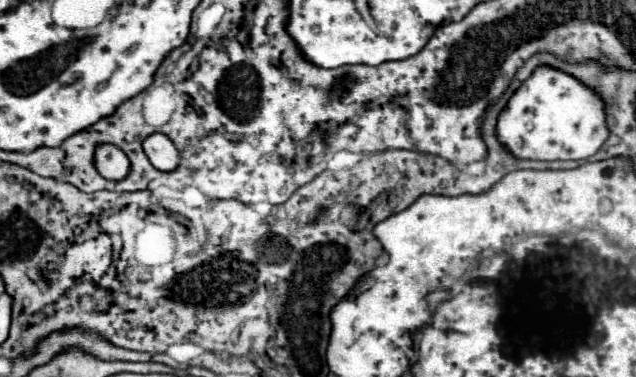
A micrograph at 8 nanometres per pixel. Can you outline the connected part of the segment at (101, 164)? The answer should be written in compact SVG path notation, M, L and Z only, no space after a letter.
M98 144L94 150L94 168L108 180L122 180L128 174L130 162L126 154L114 144Z

